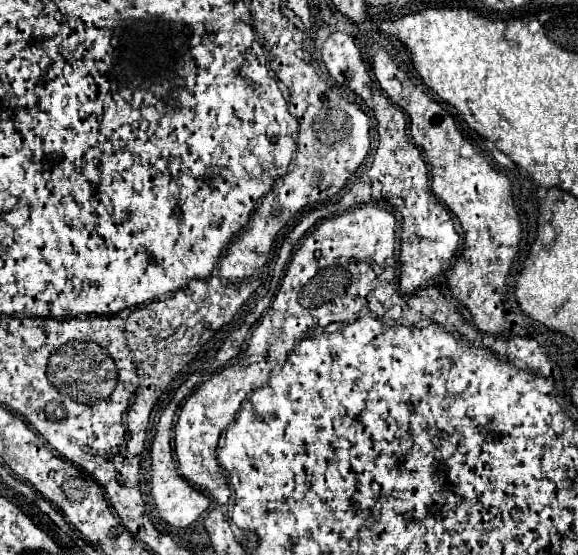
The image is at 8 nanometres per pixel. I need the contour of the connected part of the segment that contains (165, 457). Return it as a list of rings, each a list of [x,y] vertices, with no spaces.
[[[171,402],[163,414],[161,414],[161,420],[159,420],[159,426],[157,426],[157,434],[155,434],[155,440],[151,444],[151,496],[153,496],[153,502],[155,502],[155,508],[159,512],[159,516],[171,524],[171,526],[177,526],[177,528],[185,528],[189,524],[193,524],[207,508],[209,508],[209,498],[203,496],[201,492],[197,492],[195,488],[191,488],[181,476],[177,476],[173,472],[173,468],[163,468],[165,464],[173,462],[171,458],[171,426],[173,426],[173,414],[175,414],[175,408],[177,404]]]

